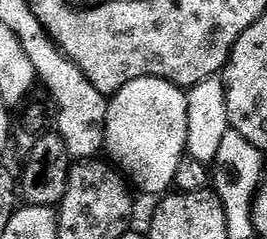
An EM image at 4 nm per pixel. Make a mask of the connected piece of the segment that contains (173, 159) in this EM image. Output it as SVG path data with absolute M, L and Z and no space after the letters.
M157 77L128 83L111 96L105 121L105 152L131 181L133 188L160 197L175 184L178 165L186 155L188 97L185 90Z

